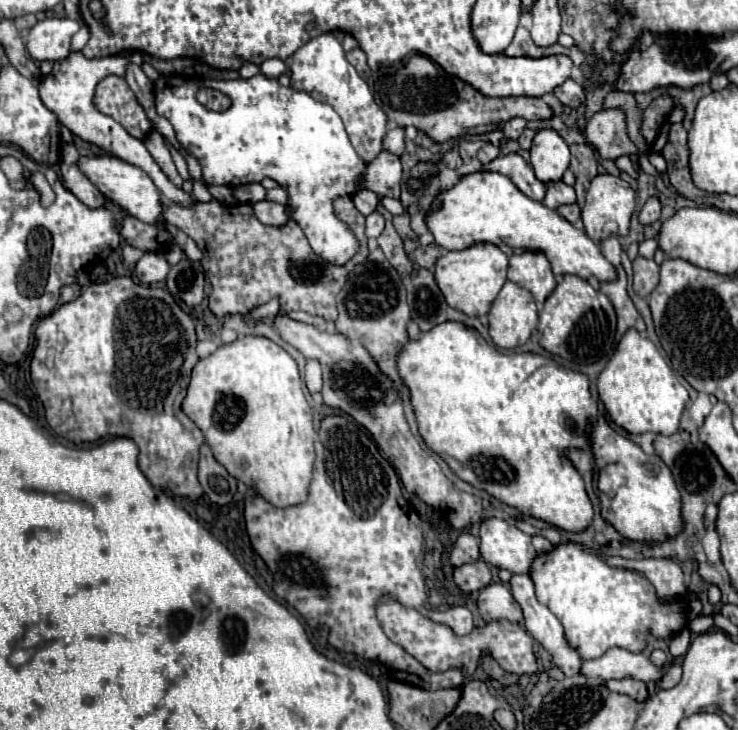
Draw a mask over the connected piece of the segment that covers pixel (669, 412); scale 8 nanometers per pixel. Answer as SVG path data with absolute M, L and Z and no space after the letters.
M632 328L622 336L614 356L600 372L596 386L614 424L630 434L656 432L670 436L678 430L680 416L688 402L688 390L683 386L683 381L684 378L672 369L661 344L654 346Z

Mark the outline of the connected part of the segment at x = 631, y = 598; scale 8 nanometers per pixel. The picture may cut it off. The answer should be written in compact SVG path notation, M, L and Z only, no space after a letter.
M562 542L554 546L550 552L538 554L530 566L530 578L536 588L536 598L540 604L548 606L550 612L562 622L566 630L566 638L570 644L580 652L584 660L600 658L608 648L620 646L630 652L644 652L646 650L646 634L654 634L654 638L670 640L674 638L688 622L688 600L678 596L672 600L658 600L654 586L646 580L646 576L608 566L600 556L598 550L578 544L578 542Z

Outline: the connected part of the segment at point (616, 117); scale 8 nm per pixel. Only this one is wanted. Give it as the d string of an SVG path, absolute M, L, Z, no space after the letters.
M608 108L596 112L584 130L586 142L604 160L630 156L636 148L626 130L626 114L622 108Z

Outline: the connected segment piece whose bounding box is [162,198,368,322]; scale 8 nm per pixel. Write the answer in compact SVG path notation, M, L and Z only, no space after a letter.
M216 198L210 202L194 200L192 206L164 202L162 208L166 222L186 232L202 250L204 274L212 284L210 310L218 318L228 314L246 314L276 296L280 298L282 312L302 310L322 316L326 322L334 322L338 316L336 294L342 290L348 272L368 256L364 236L364 244L360 244L354 258L342 266L334 266L318 258L306 242L304 232L292 220L288 206L286 226L266 226L258 222L250 204L222 204Z

